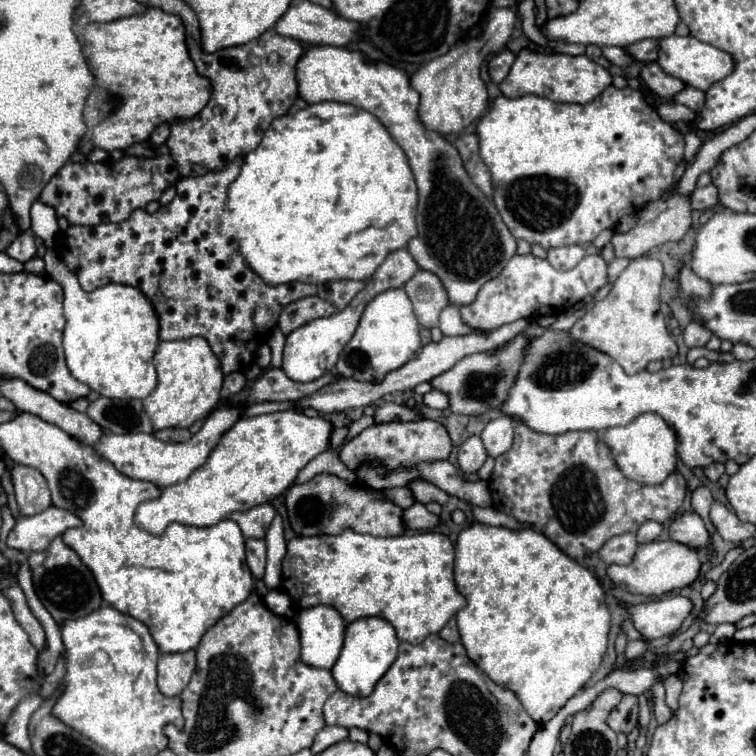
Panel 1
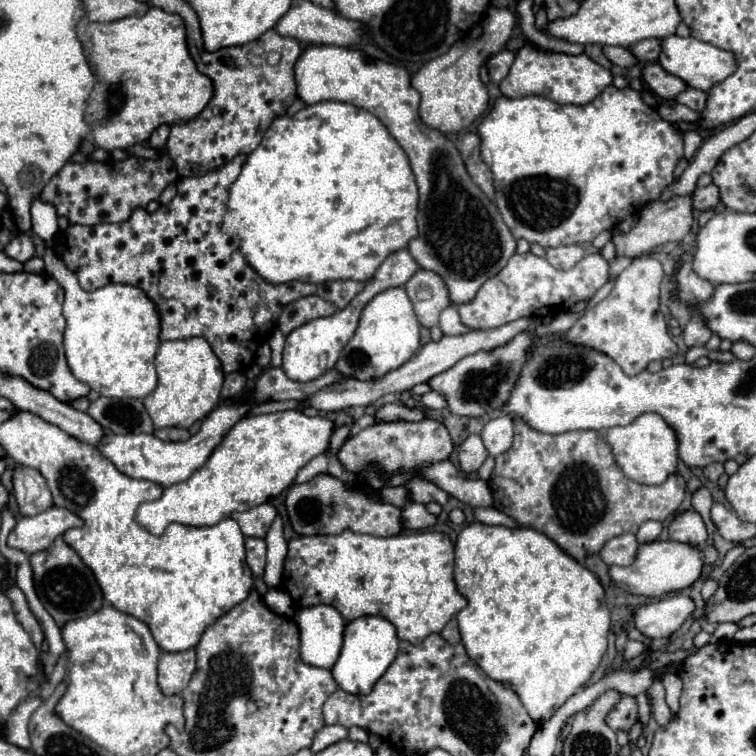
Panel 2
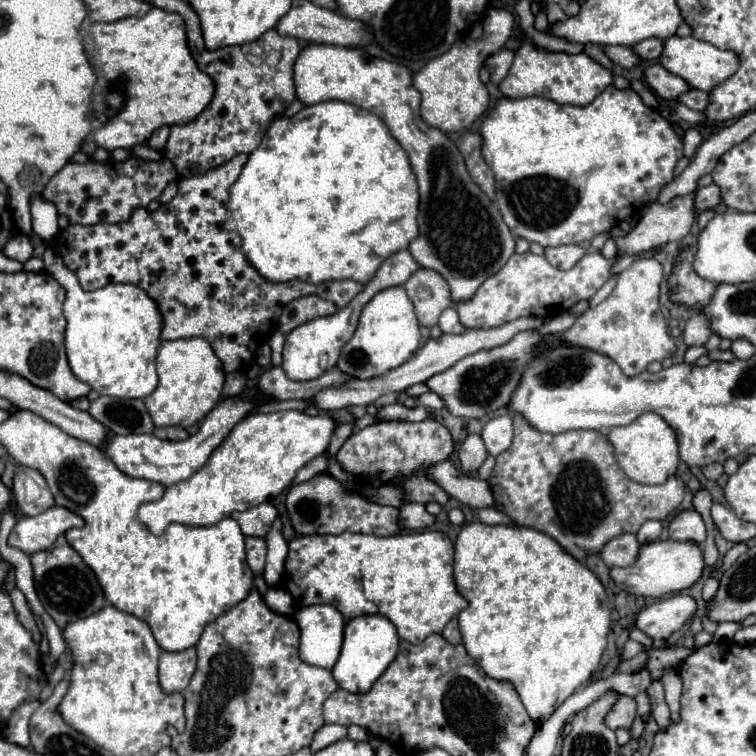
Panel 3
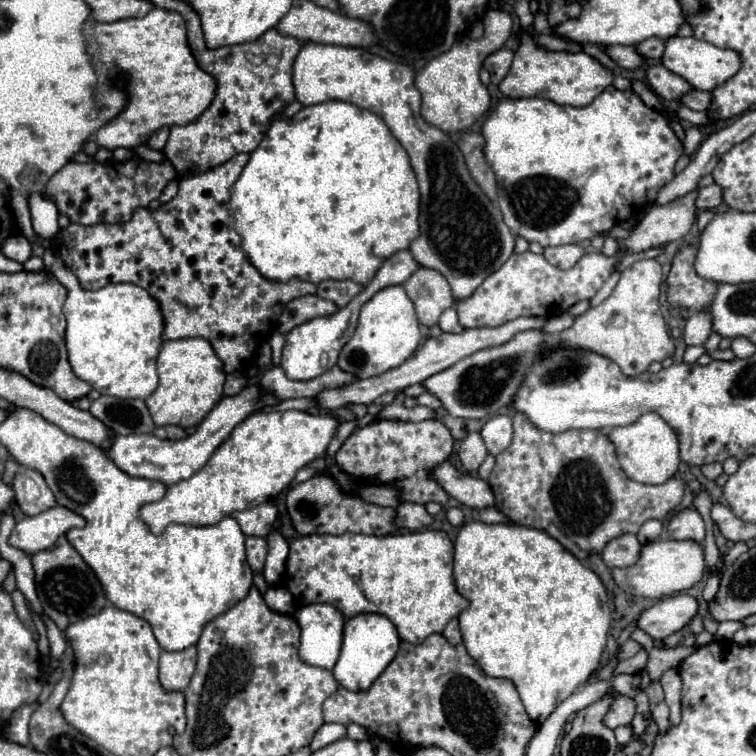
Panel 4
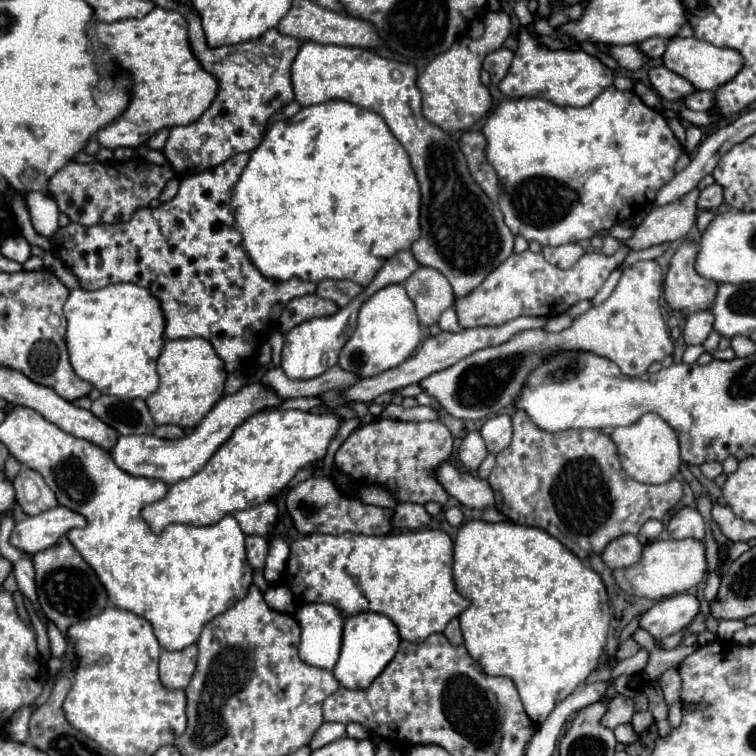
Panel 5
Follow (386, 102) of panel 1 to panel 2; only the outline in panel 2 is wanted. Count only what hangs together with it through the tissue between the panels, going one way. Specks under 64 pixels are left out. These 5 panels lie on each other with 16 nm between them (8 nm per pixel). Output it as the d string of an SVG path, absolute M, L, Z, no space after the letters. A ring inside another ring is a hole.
M310 46L302 52L302 56L296 62L296 84L298 84L298 96L306 104L318 104L326 100L338 100L354 104L356 108L364 108L372 112L382 124L388 128L392 138L402 146L402 150L408 154L410 168L416 176L418 192L420 192L420 204L418 204L418 236L410 240L408 252L412 258L420 264L424 270L436 272L450 294L452 304L468 304L474 300L478 288L496 276L500 268L514 256L516 252L516 238L510 234L508 226L504 224L496 204L476 188L476 184L470 180L462 156L456 150L456 146L438 130L428 128L420 116L418 116L418 104L420 94L410 84L410 74L394 64L382 62L382 60L370 60L360 50L348 50L340 46Z

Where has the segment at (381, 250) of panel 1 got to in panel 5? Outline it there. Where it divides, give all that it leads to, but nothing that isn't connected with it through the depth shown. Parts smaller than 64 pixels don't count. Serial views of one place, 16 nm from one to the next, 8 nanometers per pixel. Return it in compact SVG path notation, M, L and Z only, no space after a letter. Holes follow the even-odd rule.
M330 100L314 106L302 108L296 116L290 120L278 120L270 126L266 132L264 140L260 146L250 154L250 162L246 164L240 180L234 184L232 190L232 200L230 200L230 210L234 212L234 226L242 234L242 248L246 250L250 262L266 276L272 280L290 280L292 276L300 280L312 280L312 282L322 282L326 278L332 280L352 280L356 284L366 286L382 266L382 262L390 256L394 256L400 250L408 250L412 240L420 236L420 224L418 224L418 214L420 214L420 188L416 184L416 176L412 172L408 154L404 152L402 144L392 136L384 120L360 106L354 106L344 100Z

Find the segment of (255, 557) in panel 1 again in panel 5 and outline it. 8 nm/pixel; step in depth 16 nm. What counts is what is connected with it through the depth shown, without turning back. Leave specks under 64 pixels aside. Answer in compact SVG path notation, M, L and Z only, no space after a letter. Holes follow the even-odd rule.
M246 536L246 554L248 554L248 564L254 570L262 570L266 554L268 554L266 538L262 538L262 536Z

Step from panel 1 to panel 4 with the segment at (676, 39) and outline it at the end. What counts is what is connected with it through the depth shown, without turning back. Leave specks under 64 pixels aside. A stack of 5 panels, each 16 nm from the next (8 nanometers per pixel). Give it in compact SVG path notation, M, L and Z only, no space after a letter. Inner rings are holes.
M672 36L672 38L668 38L664 54L660 60L662 60L664 68L682 76L696 90L714 90L718 84L732 78L740 68L740 56L734 50L716 48L714 44L704 42L704 40L696 40L694 36L690 36L690 38Z

